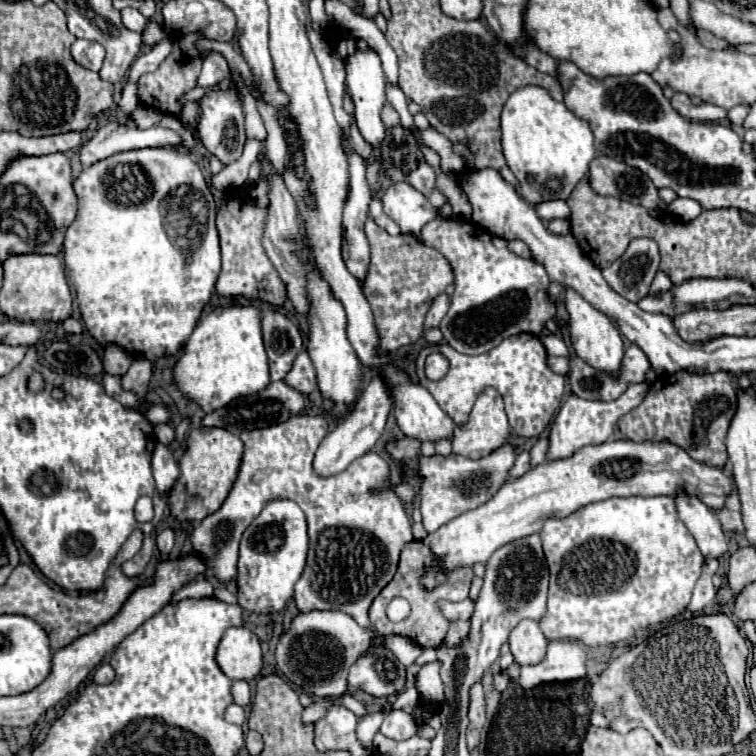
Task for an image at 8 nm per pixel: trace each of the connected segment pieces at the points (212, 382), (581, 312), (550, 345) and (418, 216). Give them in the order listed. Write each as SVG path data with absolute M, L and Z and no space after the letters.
M234 303L227 308L217 307L208 316L200 318L188 342L182 348L182 354L172 370L172 378L176 388L182 392L182 396L198 404L204 412L214 412L238 396L250 396L266 388L270 382L270 374L268 374L268 358L260 332L260 310L254 306Z
M566 288L565 294L566 310L570 314L570 322L568 322L570 338L572 338L572 346L578 354L578 358L582 358L584 362L588 362L590 366L594 366L598 370L616 372L620 368L620 360L624 356L624 344L622 344L618 328L604 312L600 312L590 302L586 302L578 292Z
M552 336L552 338L546 338L546 350L548 350L548 354L552 354L552 356L568 356L568 348L564 346L564 342L560 342L560 338L556 338L556 336Z
M408 182L390 184L380 192L384 212L400 224L400 230L406 234L420 236L420 228L436 216L436 210L428 204L428 200Z

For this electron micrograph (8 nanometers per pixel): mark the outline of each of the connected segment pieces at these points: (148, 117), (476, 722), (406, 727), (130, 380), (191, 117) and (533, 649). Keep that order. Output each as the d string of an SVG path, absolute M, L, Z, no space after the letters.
M140 106L134 110L132 114L132 120L138 124L138 128L150 128L154 124L160 124L162 120L162 112L156 112L154 108L148 108L148 106Z
M474 684L474 688L470 688L470 706L468 706L468 730L466 730L466 742L470 752L478 746L478 736L480 730L484 726L484 714L486 714L486 704L484 704L484 692L482 692L482 684Z
M392 710L382 726L380 726L380 732L392 740L408 740L410 736L416 734L416 722L414 722L414 716L402 712L402 710Z
M136 356L130 370L122 376L122 388L132 390L136 394L146 394L150 374L152 374L150 360L144 356Z
M190 100L184 104L184 112L182 112L182 124L188 128L196 128L198 120L200 120L200 104L198 100Z
M520 620L520 624L510 632L508 642L510 652L520 666L538 664L546 654L546 638L536 620Z

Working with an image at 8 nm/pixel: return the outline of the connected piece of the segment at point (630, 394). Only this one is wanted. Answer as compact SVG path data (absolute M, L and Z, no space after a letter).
M634 384L618 400L612 400L612 402L584 400L580 396L570 394L568 400L562 404L560 412L554 418L554 424L552 424L552 430L550 430L548 460L568 458L576 450L580 450L582 446L588 446L588 444L604 444L606 440L610 440L612 434L614 434L614 430L616 430L618 418L624 416L626 412L630 412L632 408L636 408L644 400L646 392L648 392L648 386L646 384Z

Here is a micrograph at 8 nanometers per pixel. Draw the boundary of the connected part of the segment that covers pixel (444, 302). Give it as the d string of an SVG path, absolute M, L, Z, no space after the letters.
M440 294L440 296L432 302L432 306L430 306L430 310L428 310L426 318L424 318L424 330L436 328L436 326L442 322L444 314L448 312L448 306L450 306L448 294Z

